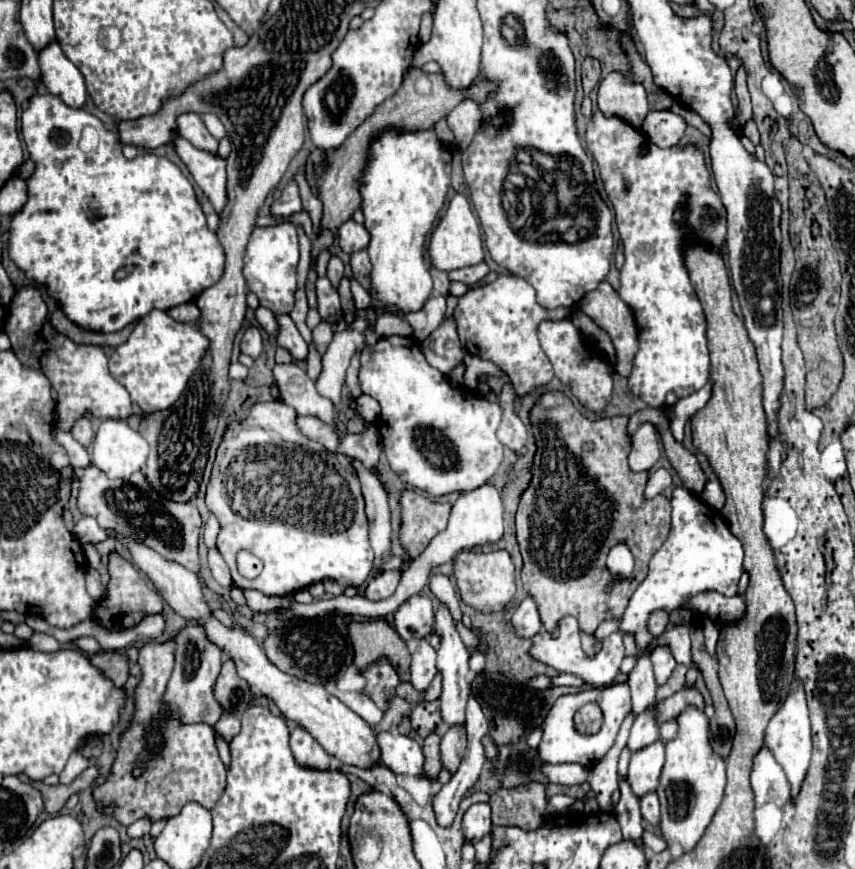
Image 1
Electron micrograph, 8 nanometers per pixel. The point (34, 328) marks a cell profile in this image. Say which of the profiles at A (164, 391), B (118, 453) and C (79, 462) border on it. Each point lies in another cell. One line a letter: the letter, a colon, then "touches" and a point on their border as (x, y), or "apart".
A: touches (119, 382)
B: touches (111, 418)
C: touches (62, 429)

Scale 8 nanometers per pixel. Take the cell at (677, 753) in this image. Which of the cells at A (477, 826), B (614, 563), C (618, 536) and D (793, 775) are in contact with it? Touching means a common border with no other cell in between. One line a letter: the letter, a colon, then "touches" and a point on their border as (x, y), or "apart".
A: apart
B: apart
C: apart
D: apart

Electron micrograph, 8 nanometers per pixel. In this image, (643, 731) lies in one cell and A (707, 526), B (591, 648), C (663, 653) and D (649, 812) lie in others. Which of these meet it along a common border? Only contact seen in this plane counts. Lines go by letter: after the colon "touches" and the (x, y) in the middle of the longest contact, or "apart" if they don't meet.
A: touches (645, 708)
B: apart
C: apart
D: apart

